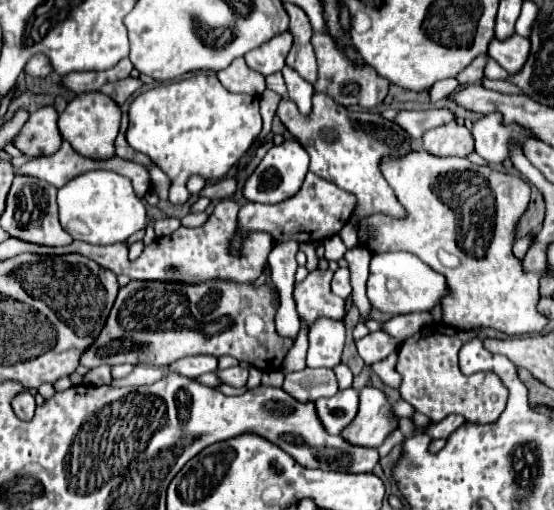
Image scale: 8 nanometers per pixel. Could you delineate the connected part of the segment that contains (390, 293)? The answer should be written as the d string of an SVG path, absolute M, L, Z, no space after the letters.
M374 253L370 261L370 277L366 283L366 295L382 313L408 315L416 311L432 311L448 295L446 277L432 271L412 253Z

